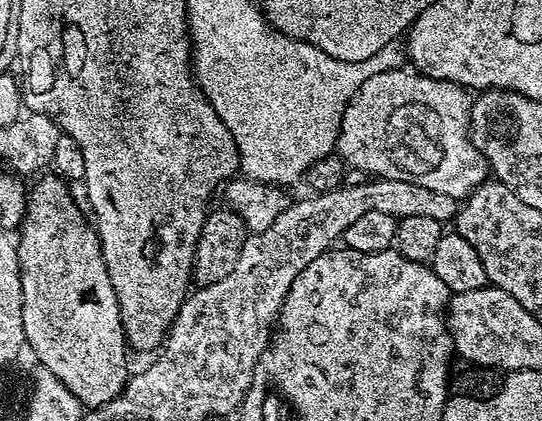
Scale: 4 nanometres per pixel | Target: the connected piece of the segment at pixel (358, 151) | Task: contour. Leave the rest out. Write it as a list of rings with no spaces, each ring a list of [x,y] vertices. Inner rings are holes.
[[[407,68],[380,72],[362,84],[343,110],[337,143],[338,157],[350,169],[352,166],[355,170],[364,170],[367,173],[364,175],[385,180],[403,180],[405,184],[417,184],[421,188],[443,192],[462,200],[489,178],[483,155],[471,142],[471,103],[468,91],[455,82],[425,78]]]

